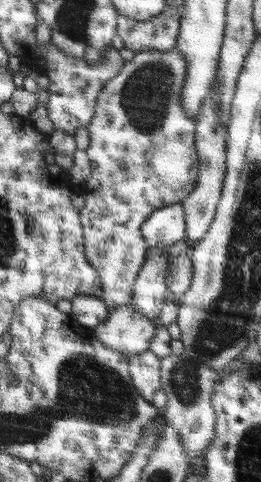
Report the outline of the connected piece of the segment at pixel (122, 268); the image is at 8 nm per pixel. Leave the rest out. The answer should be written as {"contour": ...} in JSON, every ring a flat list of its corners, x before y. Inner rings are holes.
{"contour":[[176,45,166,52,147,50,136,53,100,91,94,117,87,125,90,142,85,152,91,161,92,175,81,189,84,207,79,210,79,218,85,239,84,255,98,274,101,287,99,298,110,312,131,301,132,284,147,260,149,248,140,226,155,211,181,203,198,181,195,123,188,120,182,108,181,90,186,77,188,62]]}

